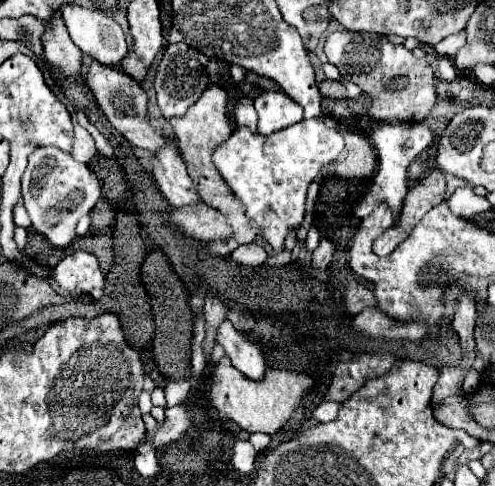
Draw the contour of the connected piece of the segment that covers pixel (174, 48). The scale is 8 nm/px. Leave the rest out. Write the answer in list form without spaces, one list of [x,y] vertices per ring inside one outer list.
[[[171,43],[167,45],[163,59],[155,71],[155,91],[157,91],[157,101],[159,101],[159,109],[163,113],[165,119],[171,117],[183,117],[187,107],[191,107],[201,93],[207,87],[207,57],[203,53],[199,53],[197,49],[191,49],[185,43]]]

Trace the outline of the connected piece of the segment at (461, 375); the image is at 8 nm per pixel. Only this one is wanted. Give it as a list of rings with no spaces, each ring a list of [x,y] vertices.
[[[445,365],[445,367],[441,369],[439,381],[437,381],[435,387],[433,387],[433,401],[431,401],[433,409],[437,409],[445,397],[455,395],[455,393],[461,389],[463,379],[465,379],[465,369],[463,369],[463,367]]]

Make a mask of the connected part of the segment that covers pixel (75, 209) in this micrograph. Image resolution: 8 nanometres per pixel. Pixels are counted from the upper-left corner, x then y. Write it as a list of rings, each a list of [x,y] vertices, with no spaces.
[[[43,147],[29,157],[23,181],[23,201],[33,227],[45,235],[51,245],[67,247],[75,237],[75,225],[79,217],[87,215],[99,197],[101,185],[93,171],[85,163],[75,161],[69,153],[55,147]]]

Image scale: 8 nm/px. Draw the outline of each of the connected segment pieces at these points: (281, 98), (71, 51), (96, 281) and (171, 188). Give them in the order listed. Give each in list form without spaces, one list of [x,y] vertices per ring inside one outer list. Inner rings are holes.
[[[263,91],[255,99],[255,109],[259,113],[257,129],[265,135],[285,129],[303,119],[301,105],[291,101],[283,91]]]
[[[63,19],[47,21],[47,33],[43,35],[45,61],[63,77],[77,79],[81,75],[81,55],[83,51],[71,41]]]
[[[75,251],[75,253],[63,257],[57,263],[57,267],[53,269],[53,279],[55,279],[55,283],[61,289],[65,289],[69,293],[75,293],[75,295],[79,295],[79,293],[91,293],[93,289],[103,289],[103,273],[101,273],[101,267],[99,267],[95,255],[91,255],[87,251]]]
[[[167,137],[167,145],[159,149],[159,153],[155,153],[151,177],[157,183],[161,195],[171,205],[183,207],[183,205],[191,205],[199,201],[193,181],[187,175],[187,167],[183,165],[179,149],[171,141],[171,137]]]

